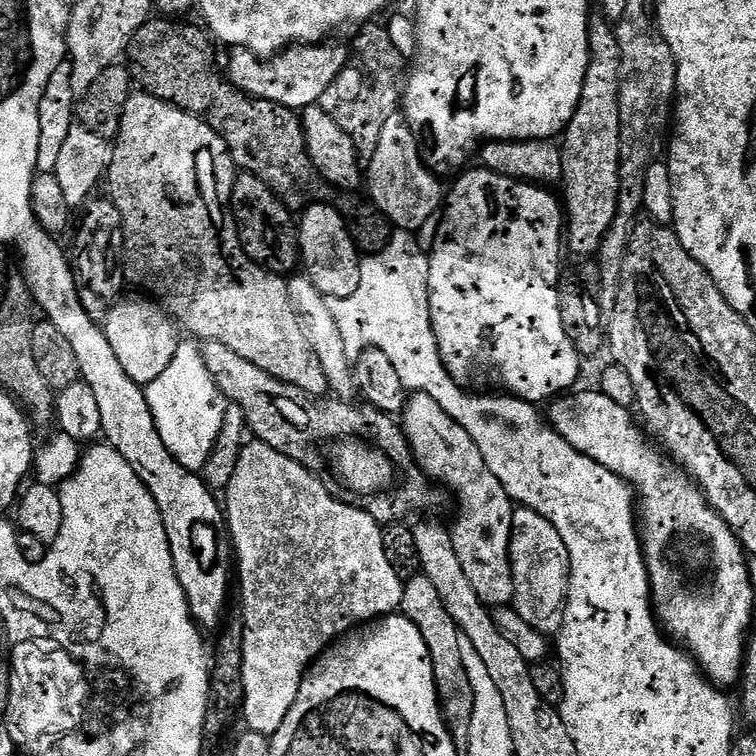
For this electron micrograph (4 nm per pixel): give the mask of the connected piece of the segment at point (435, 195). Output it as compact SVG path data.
M403 115L386 118L386 126L382 126L382 138L378 138L378 146L366 168L366 188L372 191L372 203L397 229L417 230L436 211L436 215L441 211L440 184L435 179L439 180L424 163L418 138L410 130Z

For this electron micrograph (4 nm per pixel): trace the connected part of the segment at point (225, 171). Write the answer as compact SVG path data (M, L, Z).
M143 90L133 91L131 98L126 102L126 110L122 114L122 126L117 134L112 150L112 163L109 164L106 173L107 195L110 197L117 210L120 211L120 222L122 225L122 271L124 279L129 285L137 284L140 288L145 288L149 297L155 298L161 308L170 315L172 320L185 333L187 331L200 342L215 342L222 346L228 346L241 358L252 362L258 366L259 370L264 370L274 378L295 388L297 392L308 398L320 398L329 391L328 379L318 362L318 358L312 349L312 343L304 330L304 325L300 323L300 315L296 313L296 307L292 305L292 299L288 293L288 280L283 276L276 276L273 272L268 272L262 266L258 266L244 253L244 248L240 244L240 235L236 233L236 222L232 218L230 205L232 203L232 186L238 175L237 169L232 162L232 156L228 153L226 142L204 120L190 112L185 112L182 108L175 108L164 100L159 100L156 96Z

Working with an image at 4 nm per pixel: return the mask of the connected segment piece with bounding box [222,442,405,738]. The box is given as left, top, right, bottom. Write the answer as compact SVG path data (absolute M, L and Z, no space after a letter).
M251 442L252 444L245 443L240 450L240 457L238 458L238 466L234 470L234 478L230 478L226 491L222 496L222 507L224 509L224 515L226 517L226 527L228 529L228 535L230 537L231 547L234 549L234 564L238 569L238 576L240 572L240 596L244 599L244 617L242 617L242 623L244 626L244 661L242 662L242 674L240 675L240 682L244 686L244 702L242 705L242 720L245 720L247 727L251 731L262 734L266 737L273 737L276 735L277 730L282 726L282 722L286 718L286 714L290 714L290 710L296 705L296 700L300 697L300 687L302 682L306 679L306 673L313 667L314 661L335 641L337 638L343 637L345 634L353 631L357 626L363 626L373 620L378 620L382 616L391 616L397 611L404 597L405 581L401 580L398 574L394 574L394 566L390 566L390 562L386 558L386 550L384 549L384 534L381 525L370 514L364 512L363 507L349 504L343 500L337 500L336 497L331 496L326 490L324 481L316 475L315 472L309 472L308 469L301 466L298 462L294 462L284 454L278 453L276 450L272 450L270 446L266 446L259 442Z

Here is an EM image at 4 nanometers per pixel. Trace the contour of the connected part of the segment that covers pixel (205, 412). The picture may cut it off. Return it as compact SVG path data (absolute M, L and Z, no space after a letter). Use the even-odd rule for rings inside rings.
M192 342L181 343L166 370L145 387L145 395L163 444L172 456L180 457L184 468L192 470L196 464L204 467L214 450L216 439L225 431L226 401L206 368L201 349L195 343L188 343Z

